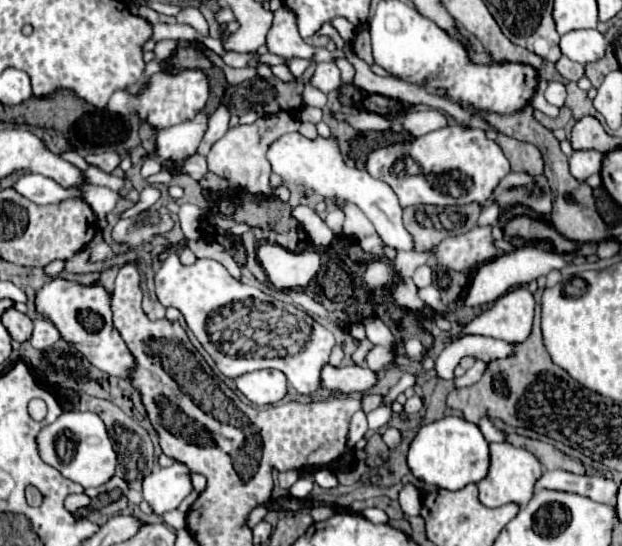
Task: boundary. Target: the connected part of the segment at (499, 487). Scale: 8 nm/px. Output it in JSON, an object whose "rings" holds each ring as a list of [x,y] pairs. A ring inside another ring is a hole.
{"rings":[[[508,441],[504,443],[490,443],[490,469],[488,475],[478,483],[480,501],[486,507],[500,507],[504,503],[518,503],[526,505],[534,495],[534,483],[542,475],[544,467],[540,461],[526,449],[516,449]]]}

